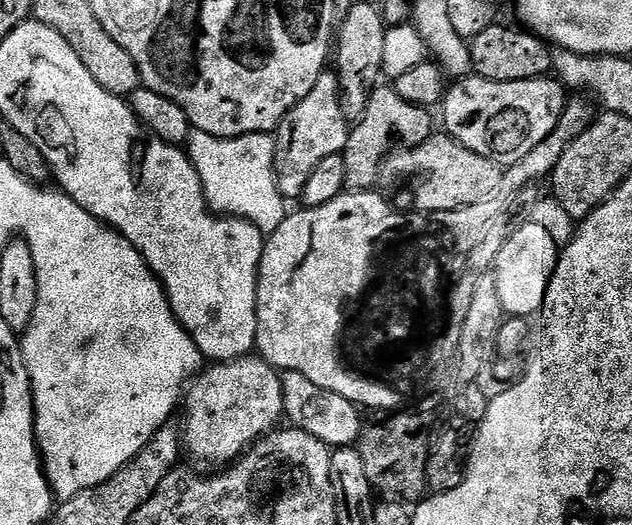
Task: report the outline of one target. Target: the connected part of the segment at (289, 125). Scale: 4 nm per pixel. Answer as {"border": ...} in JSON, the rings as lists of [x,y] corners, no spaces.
{"border":[[[326,71],[315,79],[315,87],[307,91],[305,98],[281,121],[281,125],[275,130],[275,155],[273,156],[273,170],[277,176],[277,186],[281,196],[286,199],[300,199],[303,195],[303,187],[307,187],[307,179],[311,179],[311,171],[336,153],[344,154],[351,128],[350,118],[345,116],[345,108],[341,105],[341,80],[336,72]]]}

